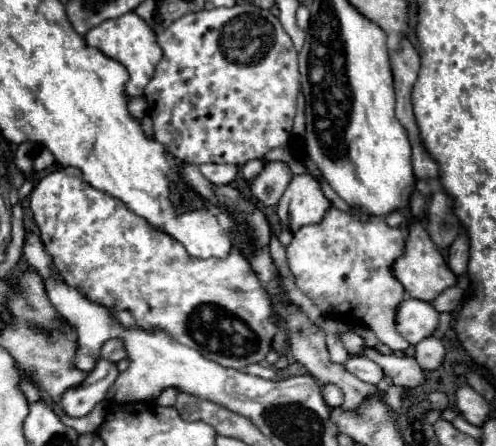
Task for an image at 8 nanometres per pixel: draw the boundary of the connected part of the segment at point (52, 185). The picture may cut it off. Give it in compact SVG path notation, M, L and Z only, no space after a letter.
M72 166L46 174L32 190L30 208L56 270L90 300L114 312L130 310L136 324L144 330L152 330L152 324L158 324L158 328L166 330L174 340L198 350L204 358L224 368L244 370L250 364L264 362L278 326L272 322L274 314L266 290L236 246L232 246L226 258L194 258L178 240L136 216L124 202L88 186L82 180L82 172Z

